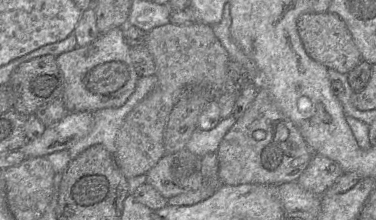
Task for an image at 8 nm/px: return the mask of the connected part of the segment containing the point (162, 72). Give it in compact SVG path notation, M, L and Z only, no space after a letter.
M170 22L155 27L147 34L146 47L154 58L157 82L153 90L125 117L115 141L116 152L114 158L127 179L147 174L165 155L165 126L182 90L191 84L207 85L216 90L223 90L227 65L230 60L226 49L214 34L212 26L201 22L184 25L175 25Z

